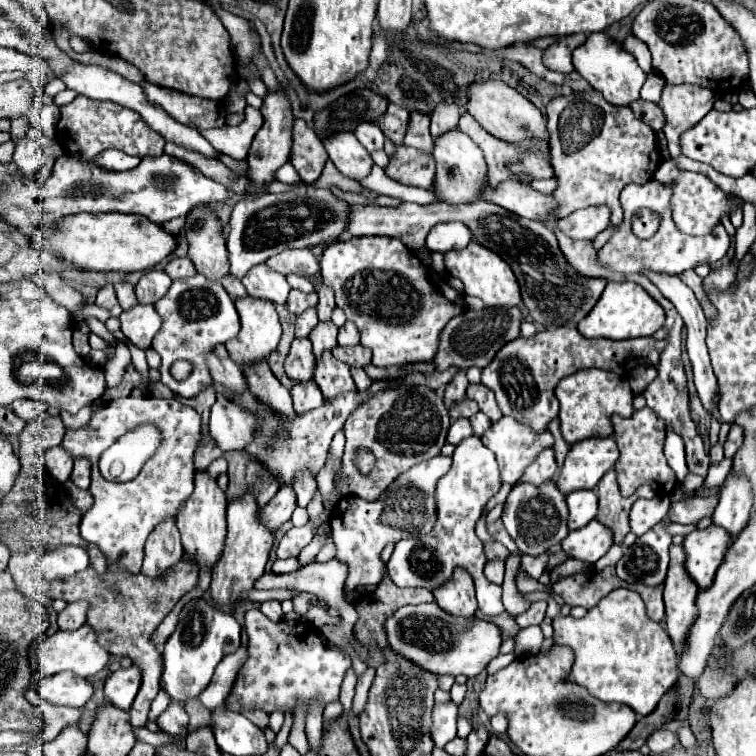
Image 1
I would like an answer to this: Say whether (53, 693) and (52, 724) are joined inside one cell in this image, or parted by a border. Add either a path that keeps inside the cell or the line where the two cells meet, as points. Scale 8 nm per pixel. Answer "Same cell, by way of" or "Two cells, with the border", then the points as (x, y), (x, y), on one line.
Two cells, with the border (37, 689), (38, 694), (41, 696), (41, 699), (44, 699), (45, 701), (47, 701), (47, 703), (52, 703), (53, 705), (60, 706), (82, 708)

